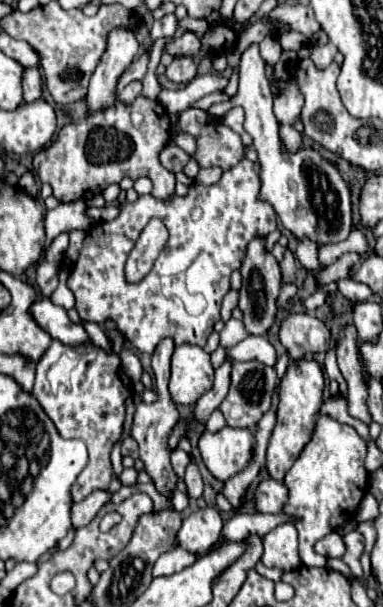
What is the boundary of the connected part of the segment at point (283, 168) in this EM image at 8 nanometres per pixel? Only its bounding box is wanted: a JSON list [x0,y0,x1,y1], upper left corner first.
[208,45,351,245]

